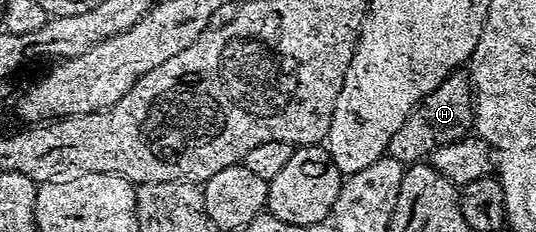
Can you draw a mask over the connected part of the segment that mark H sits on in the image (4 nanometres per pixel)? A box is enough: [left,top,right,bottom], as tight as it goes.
[388,71,473,166]

